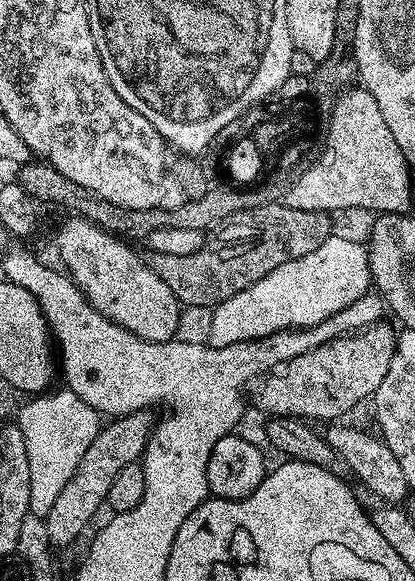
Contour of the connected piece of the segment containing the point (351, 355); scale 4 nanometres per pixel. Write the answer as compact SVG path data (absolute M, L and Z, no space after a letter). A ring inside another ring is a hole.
M380 320L354 334L344 334L309 352L301 352L301 356L293 356L293 360L276 366L258 383L260 408L267 416L276 418L342 419L339 417L349 413L358 402L366 398L368 401L381 380L385 380L389 360L393 360L396 333L396 327Z

